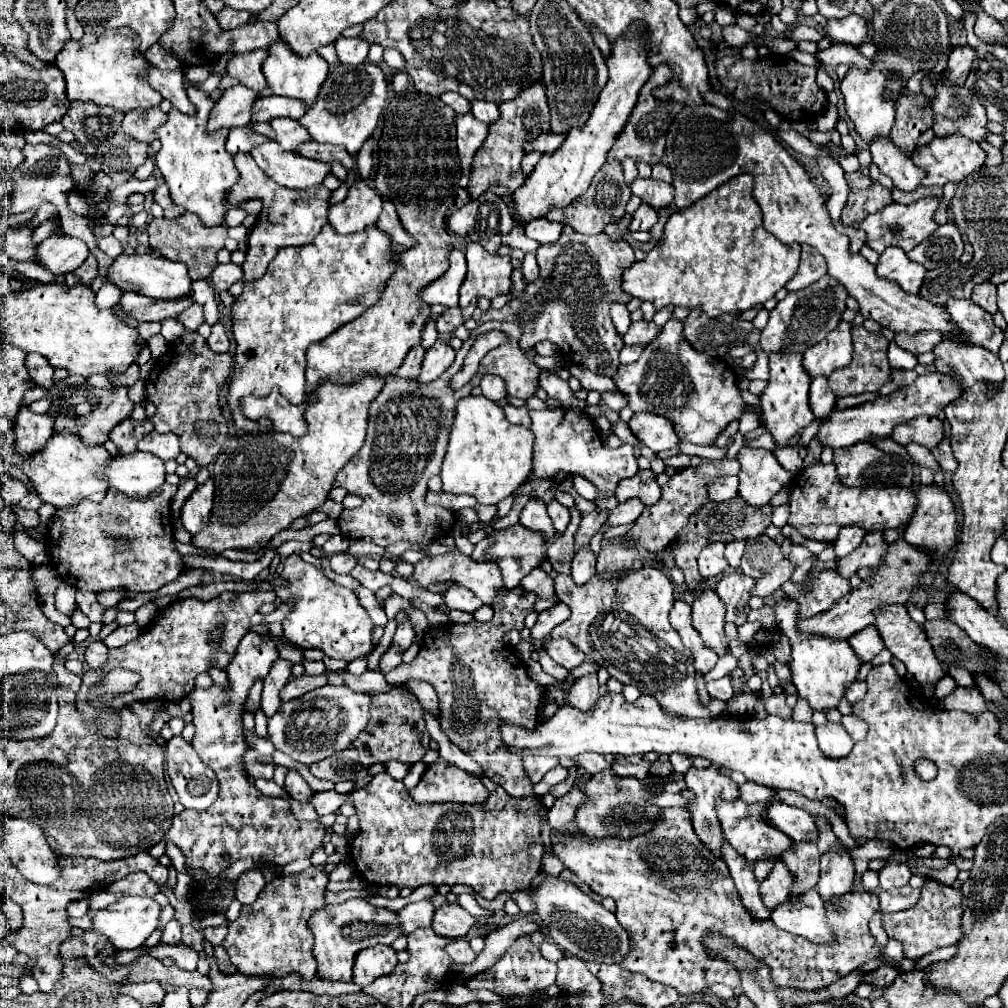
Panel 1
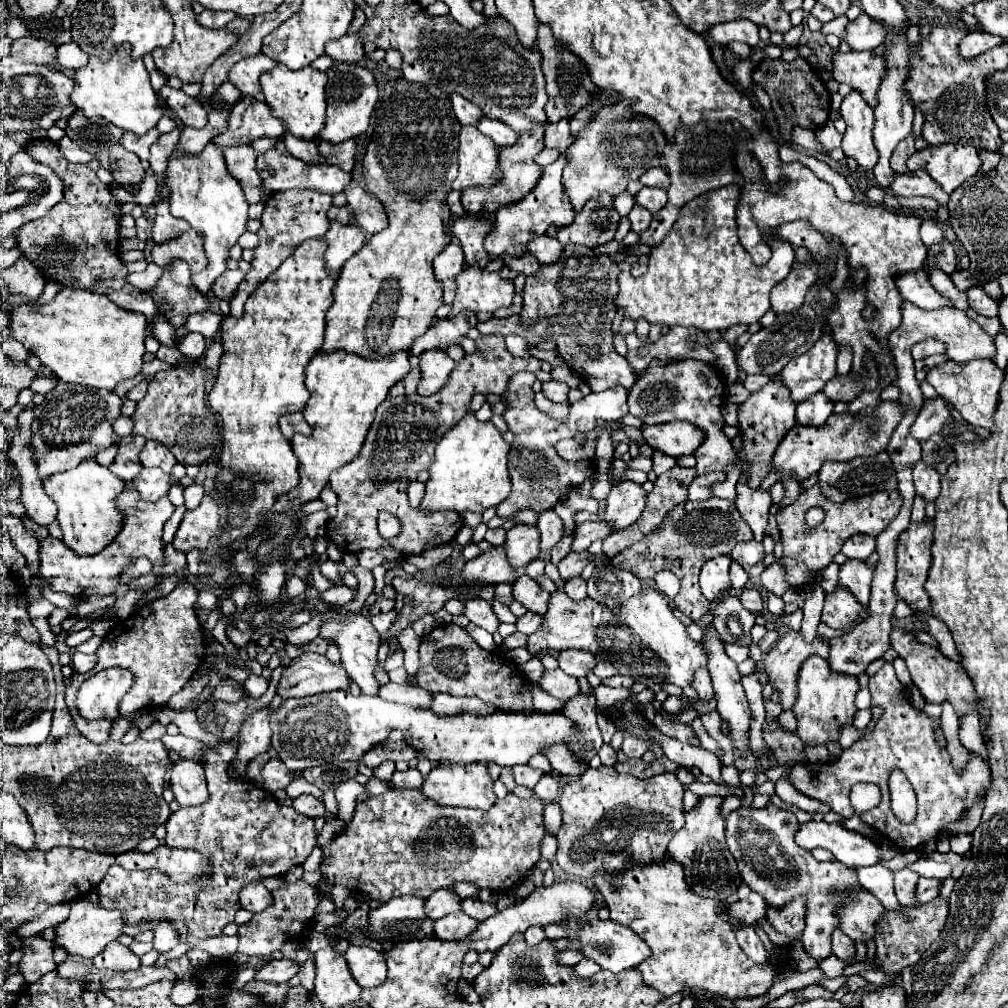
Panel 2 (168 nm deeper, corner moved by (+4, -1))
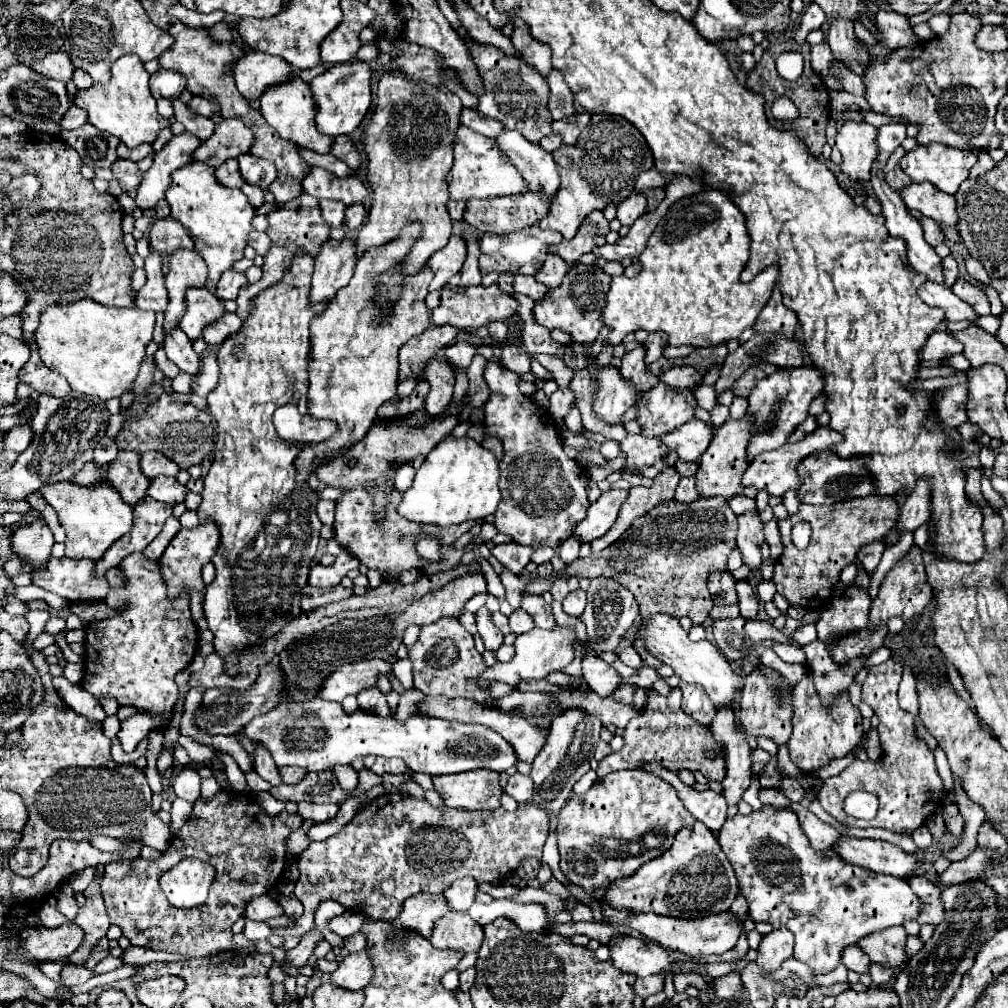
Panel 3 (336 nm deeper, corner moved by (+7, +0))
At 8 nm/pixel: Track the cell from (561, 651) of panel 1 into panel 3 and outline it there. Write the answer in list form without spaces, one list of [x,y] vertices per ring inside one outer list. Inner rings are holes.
[[[583,653],[583,657],[581,657],[581,677],[601,697],[611,695],[617,687],[623,685],[621,675],[593,653]]]

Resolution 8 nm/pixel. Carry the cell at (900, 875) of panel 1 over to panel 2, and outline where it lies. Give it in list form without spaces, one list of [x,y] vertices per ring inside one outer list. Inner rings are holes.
[[[904,868],[898,870],[894,874],[894,888],[896,888],[896,898],[904,908],[916,908],[920,906],[918,898],[916,898],[916,882],[918,882],[918,874]]]

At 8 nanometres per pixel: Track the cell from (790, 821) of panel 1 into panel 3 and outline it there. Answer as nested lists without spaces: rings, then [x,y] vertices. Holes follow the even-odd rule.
[[[843,835],[833,849],[837,849],[837,855],[849,861],[849,865],[861,865],[861,869],[873,869],[875,873],[895,877],[911,877],[917,863],[917,855],[909,855],[887,841]]]

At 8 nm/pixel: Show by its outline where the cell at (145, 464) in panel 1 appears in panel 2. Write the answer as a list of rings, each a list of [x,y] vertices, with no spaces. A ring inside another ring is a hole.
[[[142,470],[140,478],[136,478],[134,482],[136,490],[140,492],[140,496],[148,502],[156,502],[162,496],[166,496],[170,492],[172,480],[166,472],[162,470]]]

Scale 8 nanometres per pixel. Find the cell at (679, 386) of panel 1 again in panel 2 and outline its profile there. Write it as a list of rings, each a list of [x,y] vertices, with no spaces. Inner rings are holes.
[[[696,360],[674,362],[672,366],[658,366],[654,362],[648,374],[638,376],[636,386],[632,388],[628,396],[630,414],[640,418],[642,424],[664,424],[664,422],[674,422],[674,420],[686,420],[706,430],[706,438],[694,454],[698,460],[696,472],[702,476],[696,476],[692,484],[688,486],[690,500],[708,500],[710,484],[724,480],[726,474],[704,474],[704,472],[724,470],[724,466],[732,462],[732,444],[722,432],[722,424],[724,424],[722,414],[720,414],[722,402],[724,402],[724,382],[720,380],[720,372],[714,366],[702,364]]]

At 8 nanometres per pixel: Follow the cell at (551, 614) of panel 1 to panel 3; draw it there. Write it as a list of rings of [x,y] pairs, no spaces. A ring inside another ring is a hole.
[[[517,609],[513,615],[509,615],[509,627],[513,633],[521,635],[527,633],[529,629],[533,629],[533,617],[529,617],[529,613],[525,613],[523,609]]]

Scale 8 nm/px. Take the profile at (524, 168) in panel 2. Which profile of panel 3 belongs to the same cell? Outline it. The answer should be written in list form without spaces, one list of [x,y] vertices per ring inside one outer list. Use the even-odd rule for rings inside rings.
[[[517,193],[517,197],[495,197],[489,201],[467,201],[463,221],[481,233],[509,233],[539,223],[549,209],[545,193]]]

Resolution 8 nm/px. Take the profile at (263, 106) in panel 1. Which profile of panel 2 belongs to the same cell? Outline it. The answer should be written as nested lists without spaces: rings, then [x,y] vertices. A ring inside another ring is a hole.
[[[244,98],[244,102],[236,102],[230,118],[228,128],[212,138],[212,142],[220,148],[238,146],[238,144],[252,144],[258,138],[280,138],[284,134],[284,124],[278,118],[272,118],[268,106],[254,98]]]

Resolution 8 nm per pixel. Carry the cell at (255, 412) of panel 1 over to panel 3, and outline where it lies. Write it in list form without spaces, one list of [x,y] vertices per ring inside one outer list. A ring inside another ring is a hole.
[[[295,403],[279,407],[275,411],[273,423],[275,423],[277,435],[281,439],[293,441],[293,443],[319,443],[319,441],[325,441],[327,437],[331,437],[337,429],[337,425],[333,421],[325,421],[325,419],[319,421],[309,415],[301,415],[297,411]]]

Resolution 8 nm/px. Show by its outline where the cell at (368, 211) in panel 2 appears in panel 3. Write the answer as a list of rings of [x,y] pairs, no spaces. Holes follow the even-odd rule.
[[[351,205],[345,209],[345,225],[349,229],[359,229],[367,217],[367,211],[363,205]]]

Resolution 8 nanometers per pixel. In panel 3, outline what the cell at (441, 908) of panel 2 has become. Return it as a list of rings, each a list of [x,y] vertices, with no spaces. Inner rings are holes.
[[[469,877],[455,881],[449,889],[443,891],[443,895],[449,901],[449,907],[453,911],[469,911],[469,907],[475,901],[475,893],[477,893],[477,883]]]

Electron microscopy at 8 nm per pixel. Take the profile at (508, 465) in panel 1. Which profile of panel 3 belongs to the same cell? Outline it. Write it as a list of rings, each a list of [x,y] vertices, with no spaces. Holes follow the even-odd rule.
[[[447,435],[435,449],[425,457],[421,469],[415,475],[411,489],[403,493],[403,501],[397,511],[401,517],[417,523],[455,525],[463,521],[483,519],[495,513],[501,491],[499,491],[499,463],[493,451],[485,449],[471,437]]]

